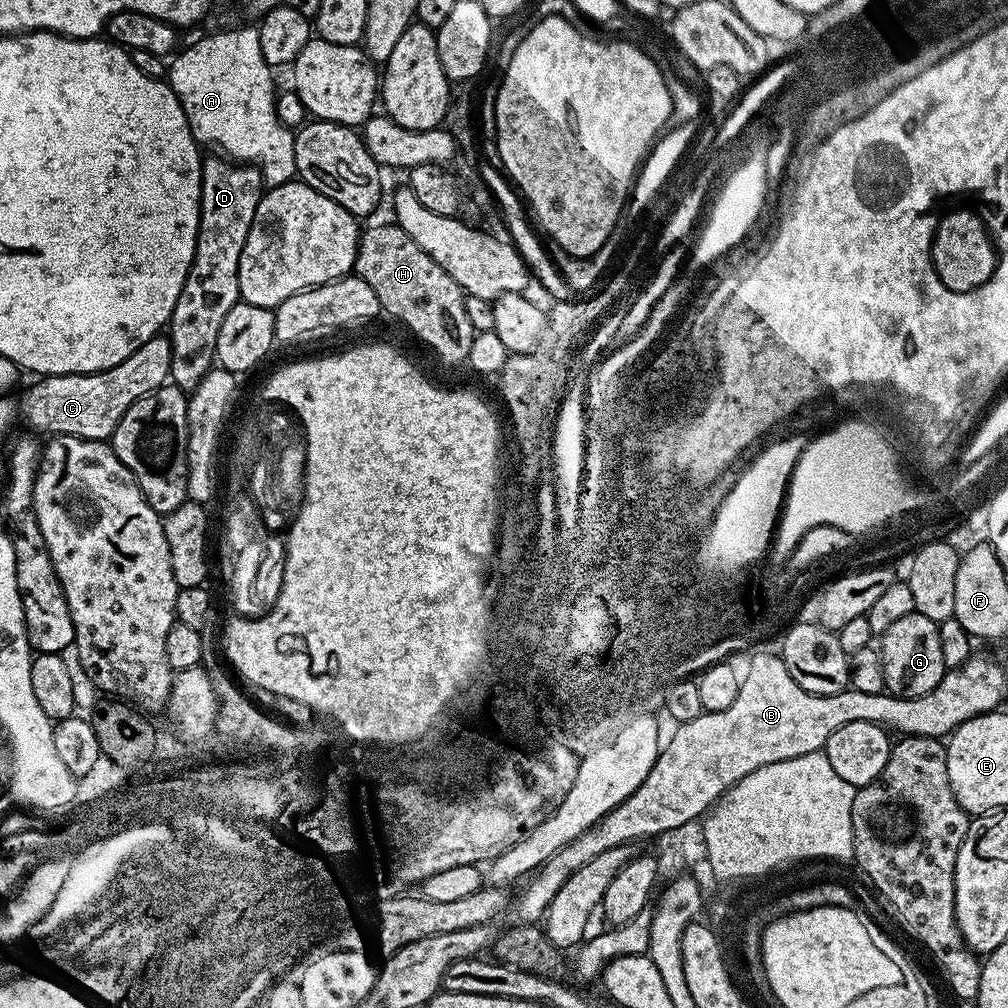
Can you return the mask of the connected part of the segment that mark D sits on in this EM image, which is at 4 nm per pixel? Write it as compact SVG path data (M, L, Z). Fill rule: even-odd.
M212 154L203 161L200 170L200 225L196 235L196 249L182 294L166 325L166 335L172 342L170 380L178 388L191 390L214 366L218 330L222 330L222 318L240 300L238 286L238 262L242 258L242 246L250 226L254 222L254 210L258 210L260 197L266 185L259 168L254 164L233 162L223 155Z

